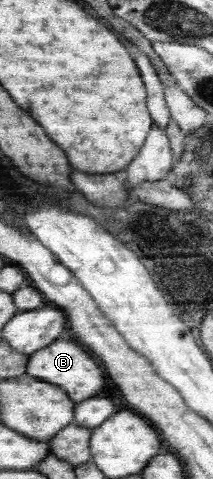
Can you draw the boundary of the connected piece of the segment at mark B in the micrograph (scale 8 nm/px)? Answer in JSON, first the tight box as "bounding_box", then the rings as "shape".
{"bounding_box":[28,340,104,404],"shape":[[[56,340],[56,342],[50,343],[48,347],[42,348],[42,352],[30,355],[28,373],[30,376],[37,377],[38,380],[58,384],[60,388],[69,393],[76,404],[86,400],[86,398],[92,399],[104,386],[104,374],[102,374],[102,368],[98,366],[96,358],[90,356],[86,350],[78,342]]]}

